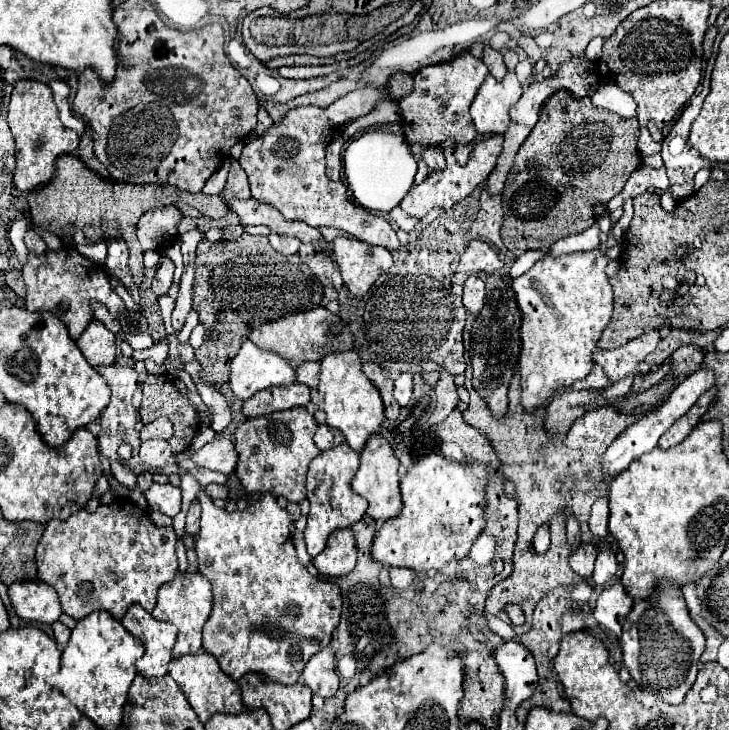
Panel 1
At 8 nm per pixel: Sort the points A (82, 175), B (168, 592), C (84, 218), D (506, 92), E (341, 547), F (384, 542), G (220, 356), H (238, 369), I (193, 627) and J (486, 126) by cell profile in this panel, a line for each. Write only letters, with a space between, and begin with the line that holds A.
A C
B I
D J
E
F
G
H

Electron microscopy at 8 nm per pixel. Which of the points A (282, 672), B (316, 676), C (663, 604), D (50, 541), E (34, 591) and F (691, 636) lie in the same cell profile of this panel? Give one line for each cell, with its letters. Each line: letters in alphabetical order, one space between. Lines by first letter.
A
B
C F
D
E

